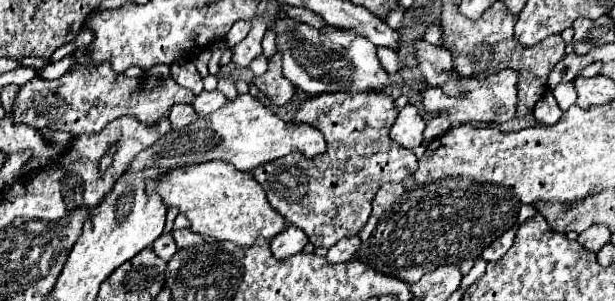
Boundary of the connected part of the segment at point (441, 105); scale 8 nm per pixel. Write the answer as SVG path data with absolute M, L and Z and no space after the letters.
M502 70L494 76L484 78L484 80L462 78L458 82L458 86L468 90L466 98L450 98L442 92L442 88L428 86L422 92L422 104L424 104L424 108L430 116L444 114L444 118L452 120L454 124L472 124L472 122L502 124L502 122L508 122L508 120L514 118L514 112L516 112L516 82L518 82L518 76L516 76L516 72L510 72L510 70Z

